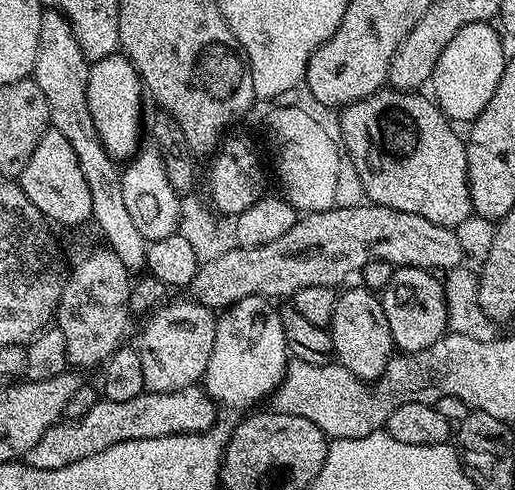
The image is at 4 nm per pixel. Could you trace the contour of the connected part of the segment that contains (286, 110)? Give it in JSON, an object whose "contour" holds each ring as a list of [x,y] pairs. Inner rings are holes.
{"contour":[[[281,105],[269,113],[269,145],[277,164],[280,192],[302,214],[318,213],[338,204],[343,153],[338,142],[308,113],[297,105]],[[334,141],[334,142],[333,142]],[[338,149],[338,150],[337,150]]]}

